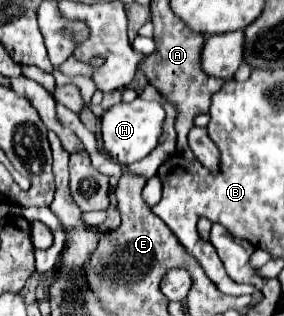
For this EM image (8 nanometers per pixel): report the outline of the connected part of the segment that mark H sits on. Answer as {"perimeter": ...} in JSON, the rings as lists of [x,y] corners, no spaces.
{"perimeter":[[[135,98],[133,102],[119,102],[111,106],[103,116],[101,116],[101,140],[105,154],[119,162],[121,166],[129,166],[141,158],[145,158],[159,140],[161,134],[161,122],[165,118],[165,110],[159,102],[147,102],[143,98]]]}

